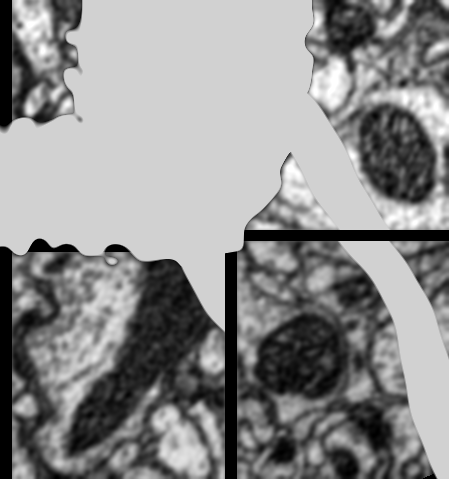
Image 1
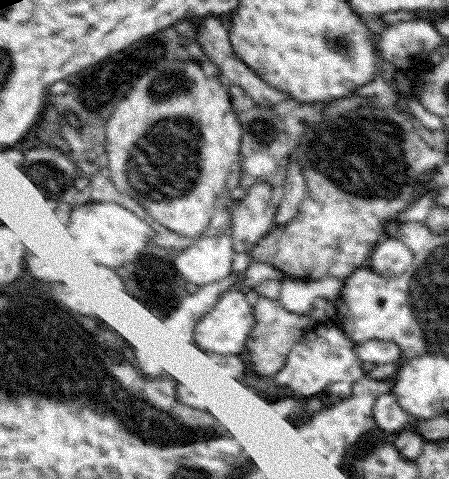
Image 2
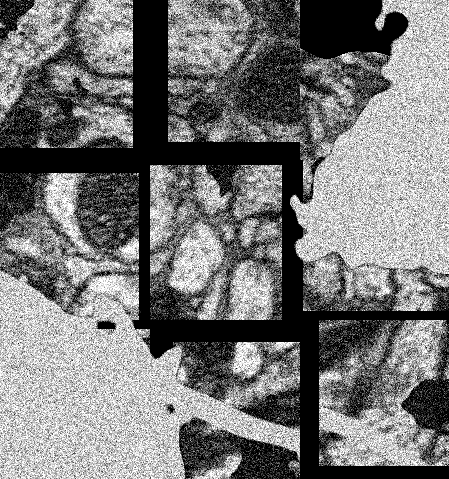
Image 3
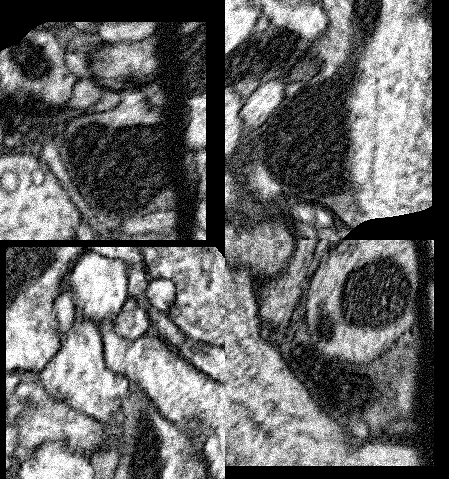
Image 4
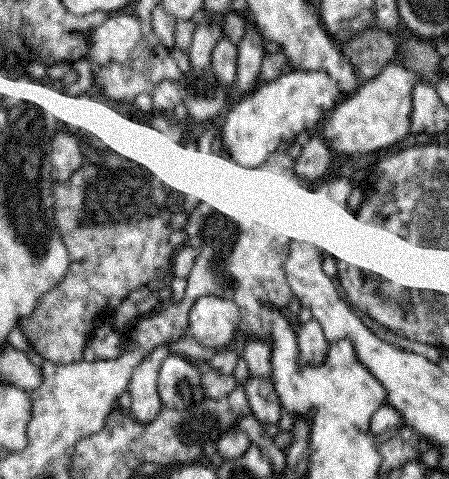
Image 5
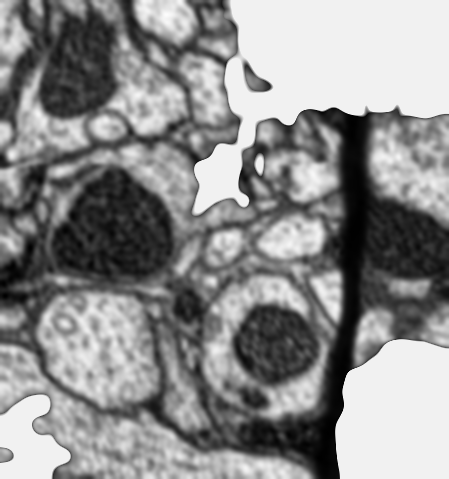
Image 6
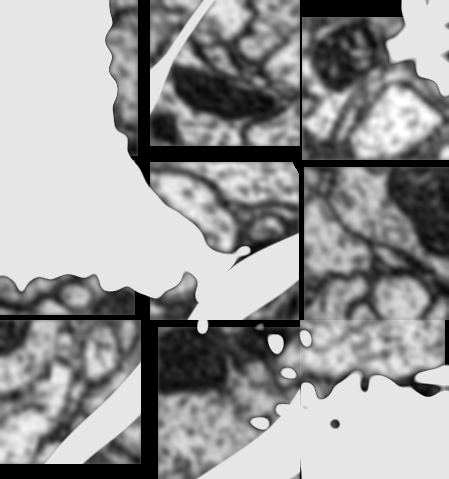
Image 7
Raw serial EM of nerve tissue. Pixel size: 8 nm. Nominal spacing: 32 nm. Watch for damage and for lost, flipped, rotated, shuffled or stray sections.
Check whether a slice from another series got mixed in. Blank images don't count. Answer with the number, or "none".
5

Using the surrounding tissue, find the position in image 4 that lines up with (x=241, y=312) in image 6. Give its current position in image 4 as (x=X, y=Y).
(x=375, y=254)

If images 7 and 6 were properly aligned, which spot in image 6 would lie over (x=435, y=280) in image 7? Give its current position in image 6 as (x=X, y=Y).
(x=118, y=7)

